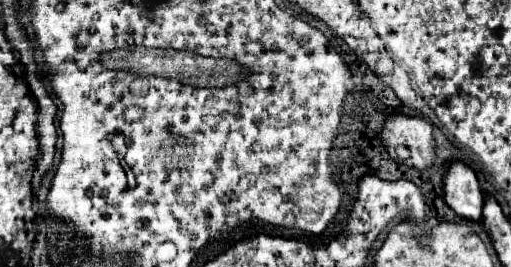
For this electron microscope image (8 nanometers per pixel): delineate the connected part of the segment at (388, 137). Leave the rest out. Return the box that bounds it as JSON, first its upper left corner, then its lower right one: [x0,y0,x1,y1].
[382,116,436,170]

